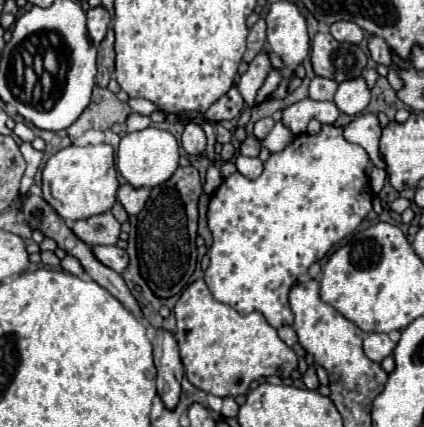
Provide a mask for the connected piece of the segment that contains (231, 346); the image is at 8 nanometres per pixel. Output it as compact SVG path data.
M196 280L194 284L190 284L184 294L180 296L180 300L174 306L174 314L176 314L176 340L178 340L178 348L180 348L180 357L184 365L184 374L188 380L196 388L214 394L214 396L238 396L238 394L248 394L250 390L250 382L260 380L264 376L280 376L280 378L288 378L292 374L292 370L296 370L298 366L298 358L294 354L292 348L288 348L276 334L276 330L266 322L266 318L260 312L252 312L252 314L238 314L232 306L226 306L218 300L212 298L208 286L204 280Z

